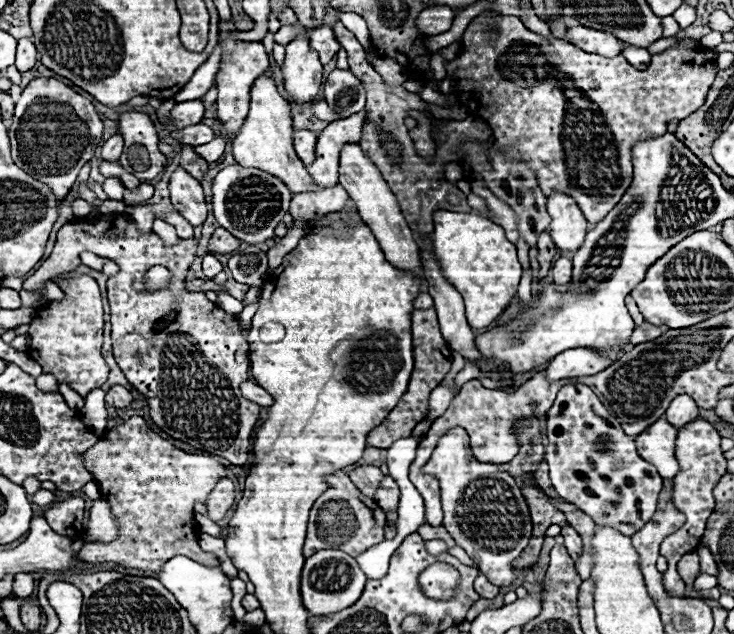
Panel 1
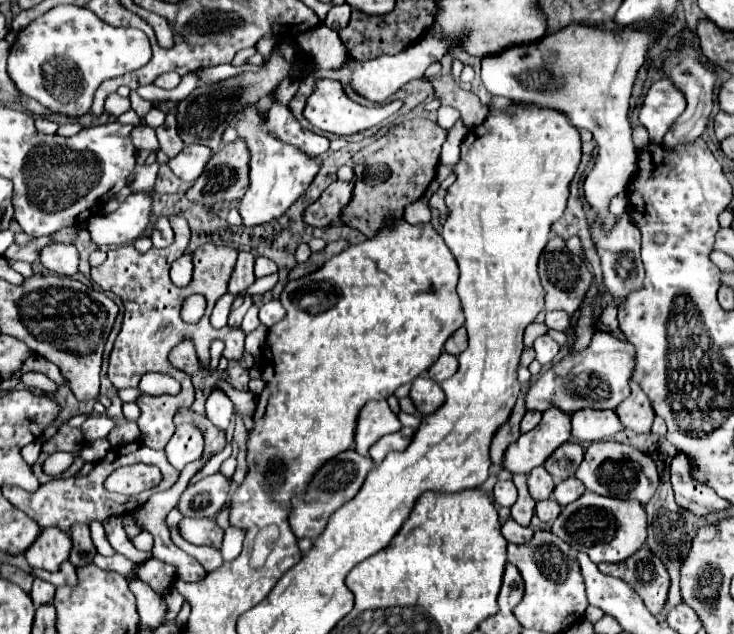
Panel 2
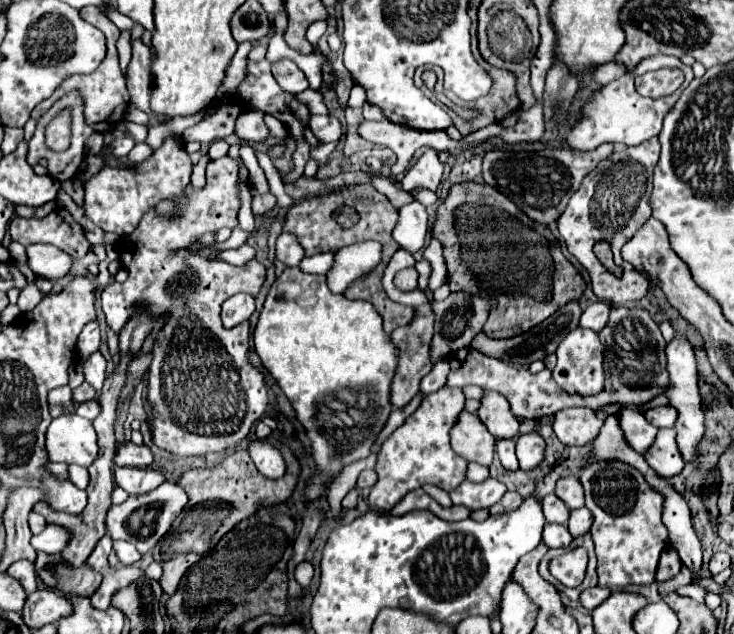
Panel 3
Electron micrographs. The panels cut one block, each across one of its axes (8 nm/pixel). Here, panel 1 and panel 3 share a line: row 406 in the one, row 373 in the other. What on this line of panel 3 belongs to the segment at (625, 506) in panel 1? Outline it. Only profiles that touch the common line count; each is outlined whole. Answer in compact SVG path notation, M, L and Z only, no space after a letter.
M586 328L572 330L560 342L556 356L558 356L558 362L556 362L556 368L552 370L552 378L560 388L564 388L570 394L582 394L582 396L602 392L606 374L604 374L604 366L602 366L602 358L604 358L602 356L602 342L596 332L586 330Z

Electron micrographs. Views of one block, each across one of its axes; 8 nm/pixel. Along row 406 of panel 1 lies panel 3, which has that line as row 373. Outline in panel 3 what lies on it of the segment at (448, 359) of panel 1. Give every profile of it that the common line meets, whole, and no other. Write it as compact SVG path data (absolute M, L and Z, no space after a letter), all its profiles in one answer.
M430 304L416 308L416 318L412 324L402 326L390 334L392 344L398 348L398 366L396 374L390 384L390 402L394 408L406 406L420 390L420 380L432 370L432 360L430 360L430 342L434 336L434 312Z

